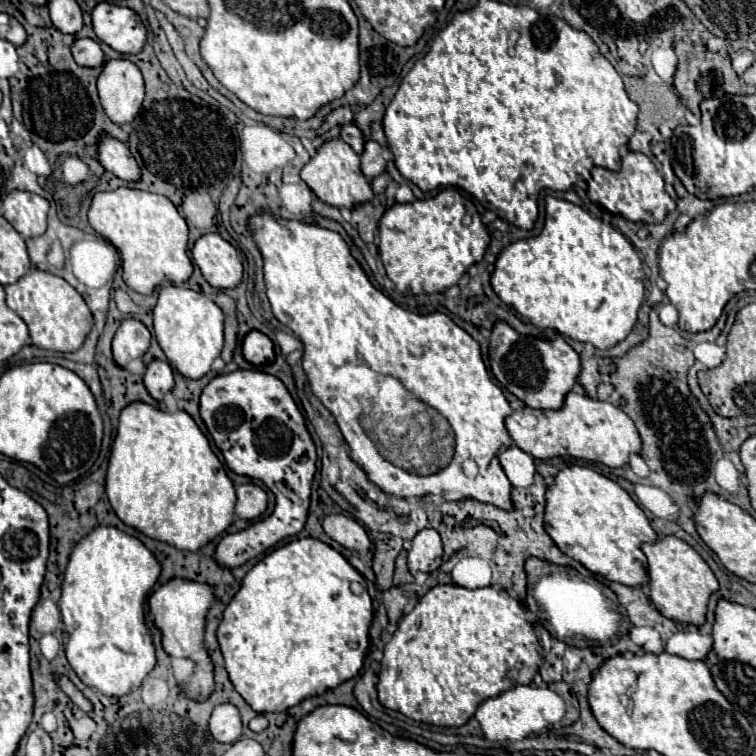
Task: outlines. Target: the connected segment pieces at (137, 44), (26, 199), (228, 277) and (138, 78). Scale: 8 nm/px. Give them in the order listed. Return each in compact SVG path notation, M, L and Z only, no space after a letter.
M101 1L93 9L93 31L121 55L135 55L147 43L147 29L133 9Z
M13 191L3 201L5 219L15 227L21 237L39 237L47 229L47 199L29 193Z
M217 233L203 235L195 243L191 257L211 287L233 289L241 283L243 277L241 257L237 249L229 245L221 235Z
M127 59L105 63L97 87L101 105L113 123L125 125L135 121L145 97L143 75L137 65Z

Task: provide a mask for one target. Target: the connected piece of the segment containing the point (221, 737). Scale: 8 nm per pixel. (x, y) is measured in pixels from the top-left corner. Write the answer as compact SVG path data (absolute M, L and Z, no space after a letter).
M231 703L217 705L209 719L209 729L215 741L235 743L241 737L241 715L237 707Z

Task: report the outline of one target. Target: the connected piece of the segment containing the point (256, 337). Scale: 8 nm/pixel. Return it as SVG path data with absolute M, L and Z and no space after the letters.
M251 331L243 341L243 357L251 365L269 365L275 359L275 345L265 333Z

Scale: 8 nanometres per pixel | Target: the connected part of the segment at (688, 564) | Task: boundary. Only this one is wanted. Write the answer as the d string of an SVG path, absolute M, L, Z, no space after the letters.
M669 535L655 543L643 543L641 551L647 557L647 575L649 575L649 599L655 609L673 621L701 625L707 613L707 601L711 593L719 589L719 583L709 569L709 565L701 559L701 555L687 545L685 541Z

